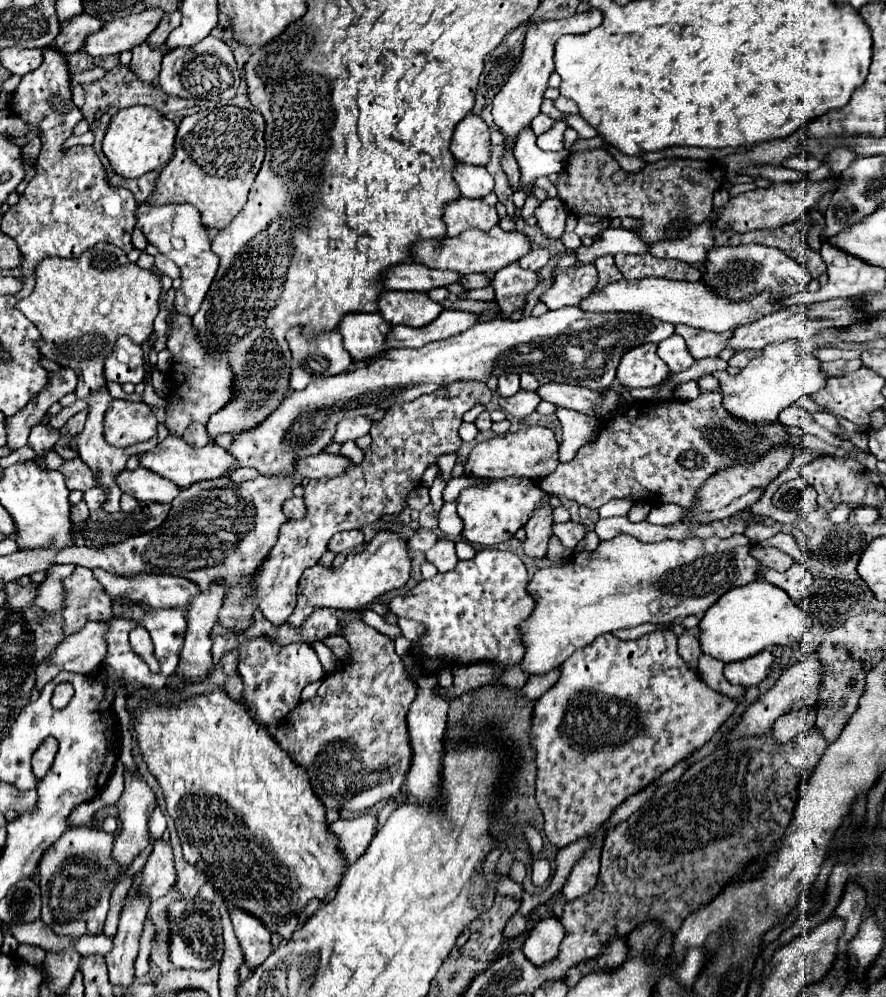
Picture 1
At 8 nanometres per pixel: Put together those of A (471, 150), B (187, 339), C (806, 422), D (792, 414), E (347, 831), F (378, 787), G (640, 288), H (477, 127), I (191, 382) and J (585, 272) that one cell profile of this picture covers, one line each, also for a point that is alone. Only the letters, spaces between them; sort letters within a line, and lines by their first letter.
A H
B I
C D
E
F
G
J

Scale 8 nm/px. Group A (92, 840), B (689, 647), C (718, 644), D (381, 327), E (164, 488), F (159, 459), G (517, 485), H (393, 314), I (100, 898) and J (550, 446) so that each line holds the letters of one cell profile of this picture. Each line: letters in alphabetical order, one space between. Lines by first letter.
A I
B
C
D
E
F
G
H
J

